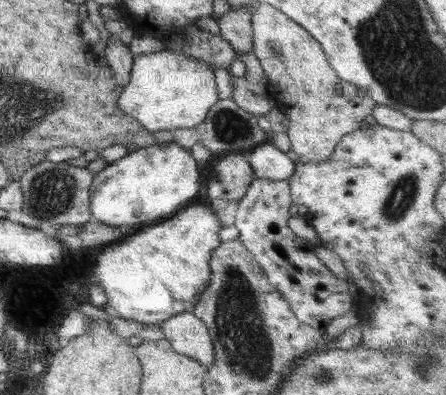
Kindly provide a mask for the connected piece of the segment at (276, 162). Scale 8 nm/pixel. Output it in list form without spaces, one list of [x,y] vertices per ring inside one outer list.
[[[266,142],[248,152],[255,176],[275,181],[286,181],[295,171],[295,162],[285,152]]]

